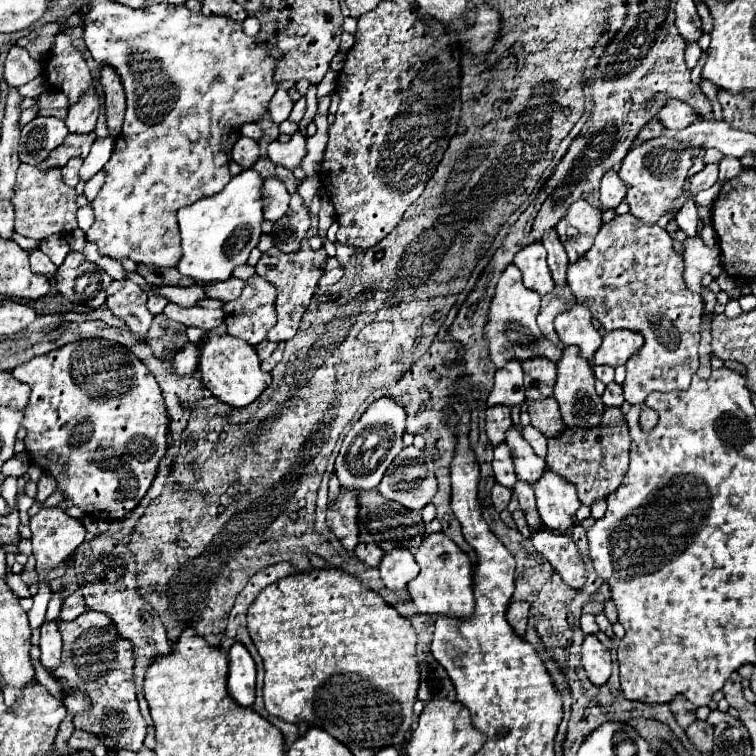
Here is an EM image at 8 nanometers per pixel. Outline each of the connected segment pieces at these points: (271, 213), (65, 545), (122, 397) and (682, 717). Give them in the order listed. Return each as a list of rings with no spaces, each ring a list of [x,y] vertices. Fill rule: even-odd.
[[[277,177],[263,179],[263,205],[265,205],[265,219],[277,221],[287,213],[289,207],[289,191]]]
[[[43,507],[31,517],[33,555],[37,559],[37,577],[45,579],[49,571],[67,561],[67,557],[85,541],[81,521],[67,515],[61,507]]]
[[[81,339],[29,359],[13,369],[13,377],[31,385],[31,397],[23,417],[23,427],[27,429],[25,447],[33,455],[31,461],[55,477],[57,487],[73,505],[97,519],[115,521],[133,511],[155,479],[157,463],[165,451],[167,429],[163,395],[145,363],[107,339]],[[105,351],[121,353],[123,359],[105,359]]]
[[[677,695],[677,697],[669,703],[669,707],[671,707],[677,723],[679,723],[683,729],[689,727],[689,723],[695,721],[695,705],[693,705],[689,699],[683,699],[681,695]]]

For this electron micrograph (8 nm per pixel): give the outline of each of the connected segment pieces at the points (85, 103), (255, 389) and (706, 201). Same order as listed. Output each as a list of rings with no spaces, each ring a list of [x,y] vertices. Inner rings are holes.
[[[93,81],[91,91],[87,95],[83,95],[83,99],[79,99],[79,103],[75,103],[75,107],[67,109],[67,127],[71,133],[89,133],[95,129],[95,121],[101,109],[101,99],[103,93],[97,87],[97,83]]]
[[[225,323],[215,327],[215,331],[209,331],[199,347],[199,371],[203,387],[209,389],[219,401],[231,405],[231,407],[245,407],[253,403],[263,389],[271,383],[271,375],[263,373],[259,367],[259,357],[255,347],[249,343],[243,343],[241,339],[235,339],[227,333]]]
[[[718,181],[711,188],[699,192],[695,197],[695,202],[697,205],[701,207],[711,206],[714,203],[715,199],[718,197],[722,184],[723,183]]]

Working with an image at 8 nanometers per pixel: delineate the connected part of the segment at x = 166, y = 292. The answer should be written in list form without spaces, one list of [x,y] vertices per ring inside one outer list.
[[[199,283],[189,285],[189,287],[179,287],[179,285],[175,285],[175,287],[173,285],[169,285],[169,287],[155,287],[155,293],[163,295],[169,301],[179,303],[179,305],[197,305],[199,301],[207,299],[205,289]]]

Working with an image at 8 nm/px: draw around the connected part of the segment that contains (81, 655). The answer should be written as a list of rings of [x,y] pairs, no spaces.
[[[87,611],[73,621],[59,621],[59,631],[63,637],[63,663],[51,677],[63,679],[67,691],[83,691],[91,699],[91,707],[73,717],[75,729],[95,733],[107,749],[137,751],[147,735],[147,723],[139,711],[133,683],[133,647],[127,639],[119,639],[115,623],[101,611]]]

